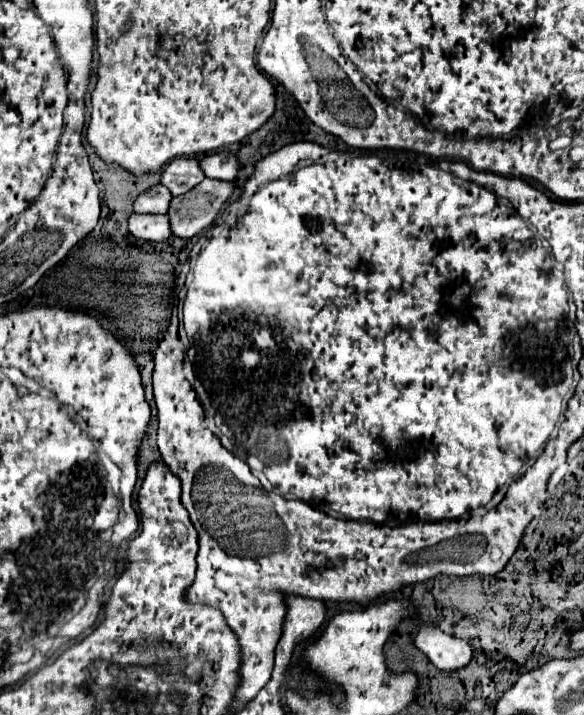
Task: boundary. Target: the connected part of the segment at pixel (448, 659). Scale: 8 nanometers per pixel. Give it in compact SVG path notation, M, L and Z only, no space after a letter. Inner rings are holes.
M421 626L415 636L415 646L427 654L435 668L447 674L465 668L471 662L471 648L465 640L447 636L433 626Z

